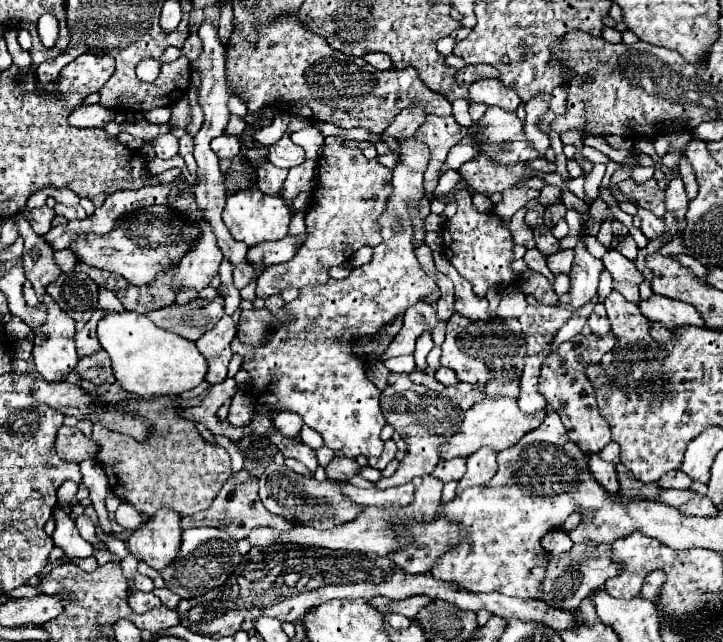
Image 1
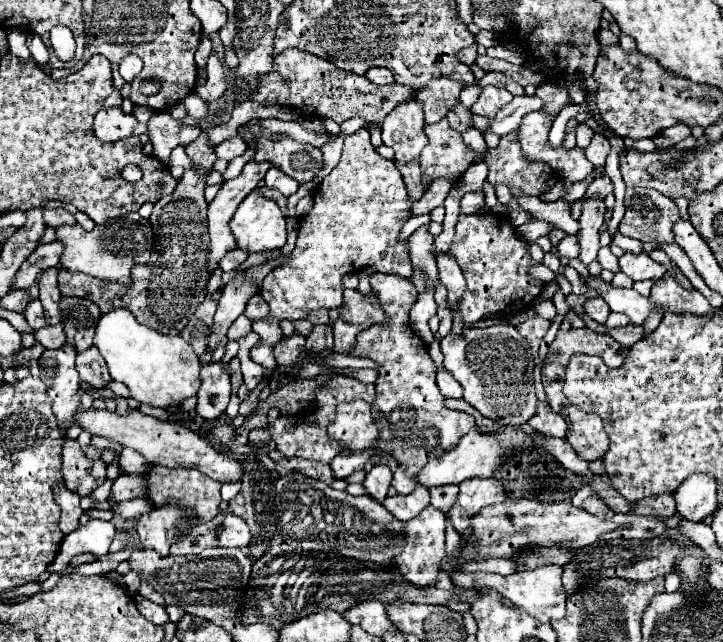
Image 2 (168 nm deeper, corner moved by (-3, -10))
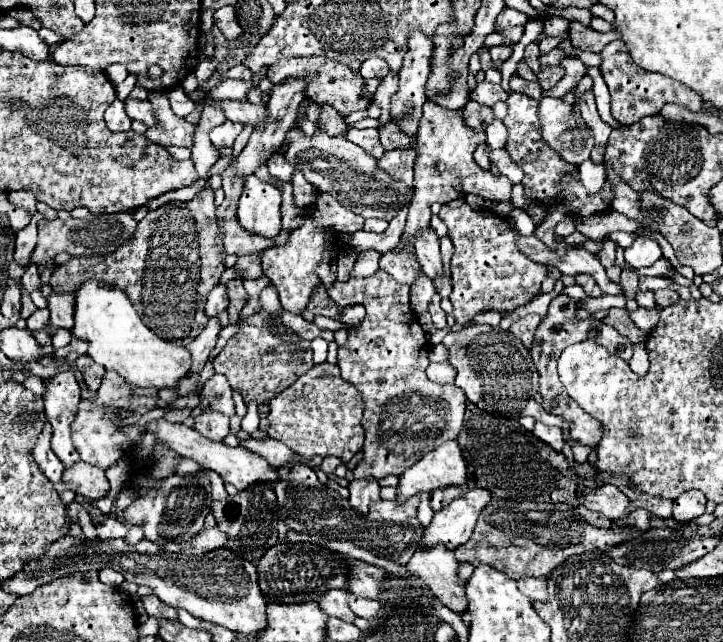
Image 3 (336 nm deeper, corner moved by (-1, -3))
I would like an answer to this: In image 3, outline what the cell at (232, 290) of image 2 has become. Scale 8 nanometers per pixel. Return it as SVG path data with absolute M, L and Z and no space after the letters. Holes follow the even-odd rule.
M210 317L208 325L202 329L202 333L186 345L186 349L192 353L192 371L194 373L200 373L204 369L204 365L208 363L208 357L210 357L212 349L216 347L216 339L218 339L220 331L222 331L222 325L220 325L218 317Z

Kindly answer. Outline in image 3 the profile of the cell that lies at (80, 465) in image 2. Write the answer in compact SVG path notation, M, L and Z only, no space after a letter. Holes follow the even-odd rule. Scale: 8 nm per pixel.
M78 461L72 467L66 467L62 473L62 483L66 489L80 493L88 499L100 499L110 489L104 469L84 461Z

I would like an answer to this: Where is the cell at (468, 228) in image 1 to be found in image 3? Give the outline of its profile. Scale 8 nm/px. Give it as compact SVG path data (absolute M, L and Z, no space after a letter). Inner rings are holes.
M464 203L458 209L442 205L438 217L448 227L448 237L454 243L454 255L450 261L452 271L452 295L456 323L466 325L476 313L500 311L510 313L540 293L540 283L546 279L546 265L528 259L518 249L516 231L504 217L496 217L484 209L472 209Z

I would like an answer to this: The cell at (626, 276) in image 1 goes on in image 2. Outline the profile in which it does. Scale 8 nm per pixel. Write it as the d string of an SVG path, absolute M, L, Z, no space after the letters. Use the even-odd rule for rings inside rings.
M626 252L620 258L620 268L626 276L630 276L632 280L652 280L652 278L662 278L664 276L664 264L654 262L648 254L640 252L640 254L630 254Z

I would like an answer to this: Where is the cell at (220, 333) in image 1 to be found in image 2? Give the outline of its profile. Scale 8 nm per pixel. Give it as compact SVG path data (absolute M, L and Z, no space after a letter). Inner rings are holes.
M208 364L200 372L202 386L198 390L196 412L206 420L218 420L230 400L230 376L224 372L222 364Z

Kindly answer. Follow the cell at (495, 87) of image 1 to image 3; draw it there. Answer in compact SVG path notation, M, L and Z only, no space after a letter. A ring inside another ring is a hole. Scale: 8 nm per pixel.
M478 83L476 89L470 93L472 101L478 101L486 107L492 107L498 101L506 101L508 93L502 89L502 85L494 85L494 83Z

